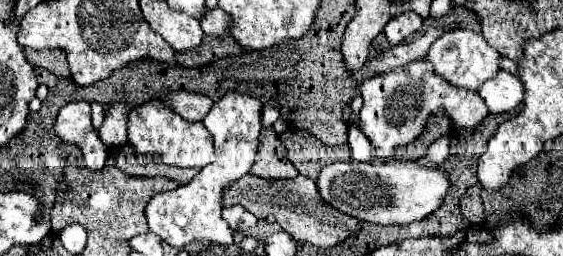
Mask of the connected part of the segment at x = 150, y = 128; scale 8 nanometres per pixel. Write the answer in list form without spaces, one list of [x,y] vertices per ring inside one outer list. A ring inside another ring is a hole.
[[[153,99],[131,109],[127,119],[127,143],[137,155],[159,155],[165,165],[203,169],[213,163],[213,137],[203,123],[191,123],[179,117],[171,107]]]

